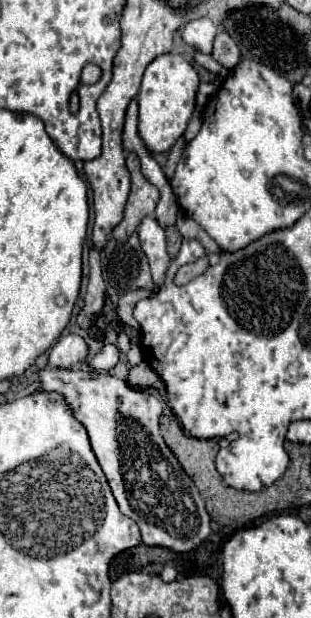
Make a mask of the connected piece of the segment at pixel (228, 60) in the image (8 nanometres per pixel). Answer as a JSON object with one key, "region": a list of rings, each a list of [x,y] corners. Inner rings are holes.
{"region":[[[218,32],[216,36],[216,42],[214,42],[214,52],[212,52],[212,58],[222,64],[224,68],[232,70],[238,62],[240,62],[240,50],[236,46],[236,42],[226,34],[226,32]]]}

